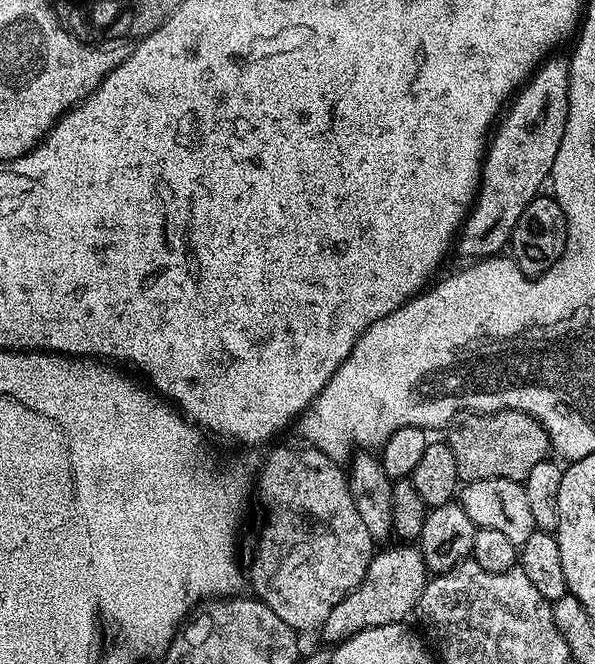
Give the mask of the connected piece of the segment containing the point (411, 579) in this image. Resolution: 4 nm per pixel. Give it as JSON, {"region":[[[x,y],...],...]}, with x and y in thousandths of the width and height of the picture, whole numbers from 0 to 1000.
{"region":[[[672,824],[679,825],[652,825],[647,831],[634,830],[627,836],[605,881],[593,892],[585,892],[582,901],[575,901],[575,907],[568,907],[568,913],[555,919],[555,931],[548,931],[548,937],[538,941],[534,952],[551,962],[546,965],[570,967],[583,958],[593,958],[597,952],[669,940],[686,931],[679,928],[691,922],[694,926],[696,917],[706,908],[713,881],[723,872],[723,863],[713,851],[704,824]]]}

